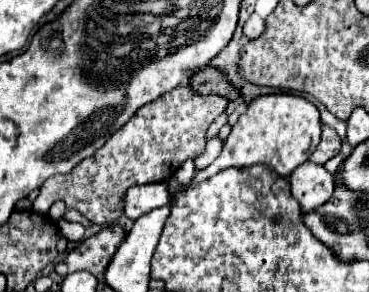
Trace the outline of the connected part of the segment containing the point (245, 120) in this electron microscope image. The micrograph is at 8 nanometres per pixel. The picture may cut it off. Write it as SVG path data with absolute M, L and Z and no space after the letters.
M275 93L275 95L261 95L249 103L247 111L239 117L233 125L221 155L205 169L201 169L191 185L197 185L211 175L219 173L227 167L249 167L249 165L265 165L281 177L289 177L295 167L309 159L309 153L315 151L321 139L321 119L319 109L299 95Z

